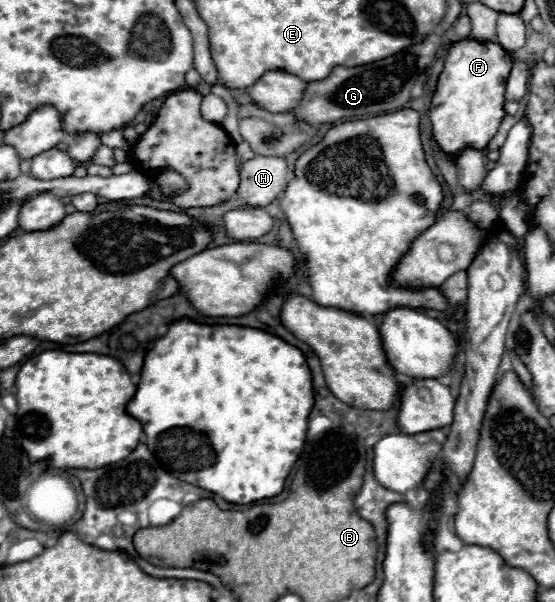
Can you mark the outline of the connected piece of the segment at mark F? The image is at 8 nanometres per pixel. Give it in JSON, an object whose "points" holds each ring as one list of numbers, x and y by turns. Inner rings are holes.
{"points":[[462,38,448,46,444,70,438,78,430,106,432,134,446,154,456,156,468,146,478,150,486,148,506,114,504,86,512,66,512,56,494,40,482,42,476,38]]}

